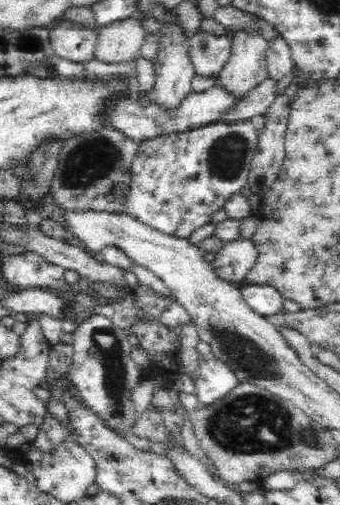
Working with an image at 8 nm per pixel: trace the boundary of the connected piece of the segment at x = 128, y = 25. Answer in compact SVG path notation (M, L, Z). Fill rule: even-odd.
M136 16L127 19L99 28L95 59L122 63L139 56L147 32Z

